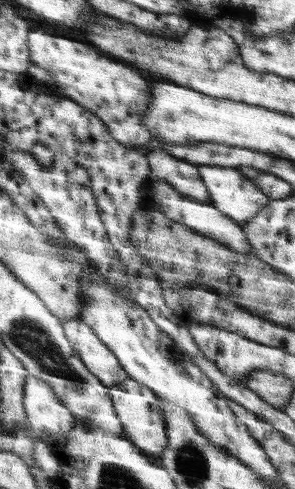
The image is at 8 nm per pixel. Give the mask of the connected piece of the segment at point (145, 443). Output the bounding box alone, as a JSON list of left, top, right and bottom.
[113,378,168,456]

